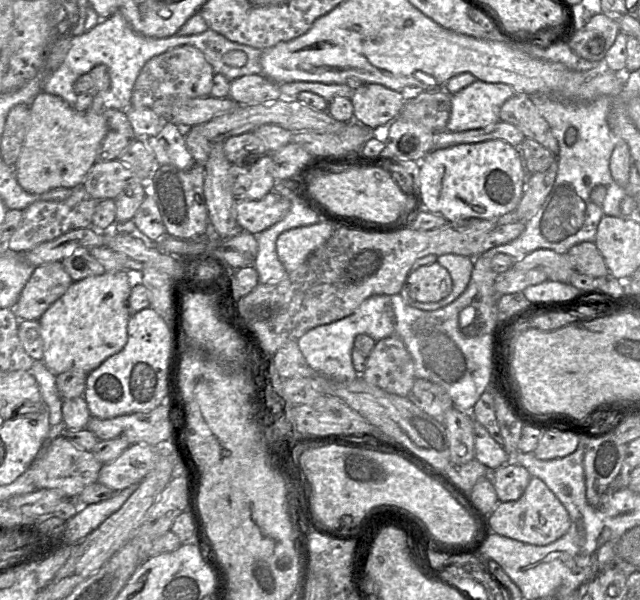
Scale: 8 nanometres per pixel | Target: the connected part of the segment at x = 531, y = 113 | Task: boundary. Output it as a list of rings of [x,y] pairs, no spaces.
[[[515,93],[501,106],[499,119],[501,122],[514,125],[526,138],[537,141],[557,156],[559,152],[558,142],[530,96]]]

